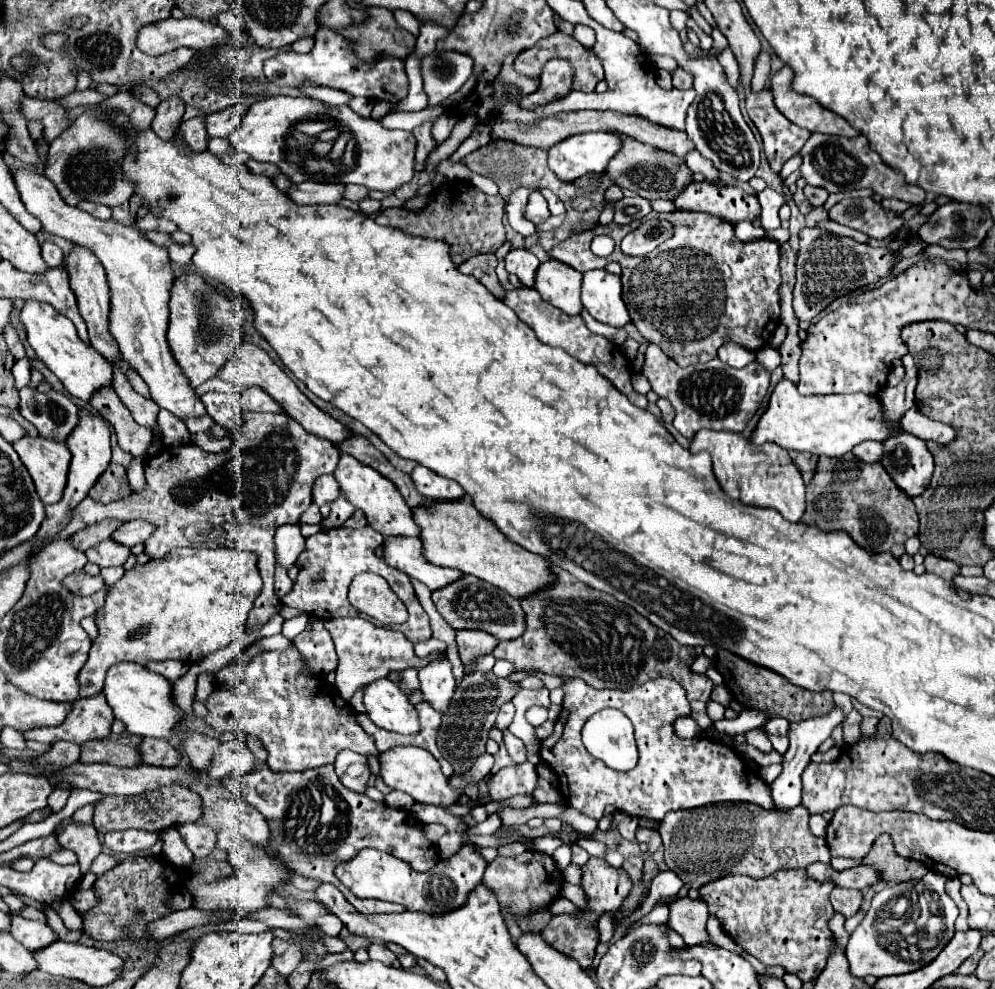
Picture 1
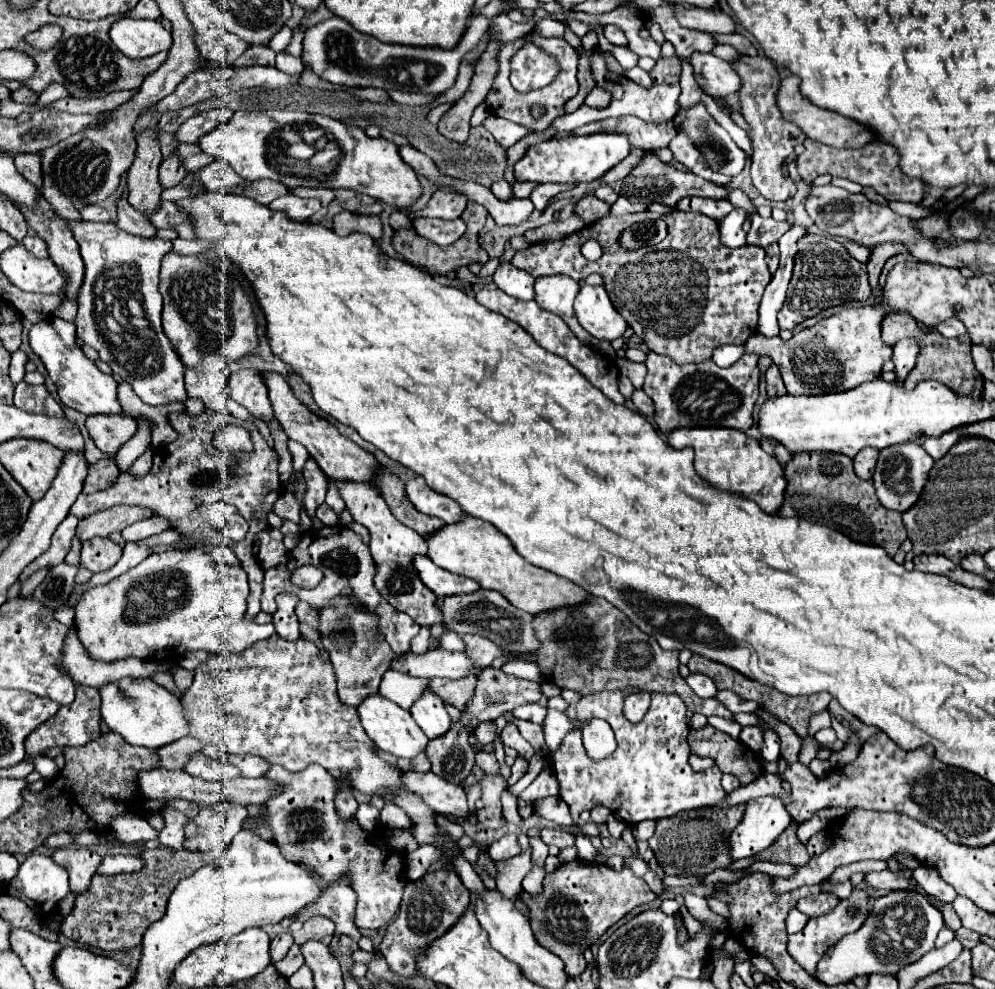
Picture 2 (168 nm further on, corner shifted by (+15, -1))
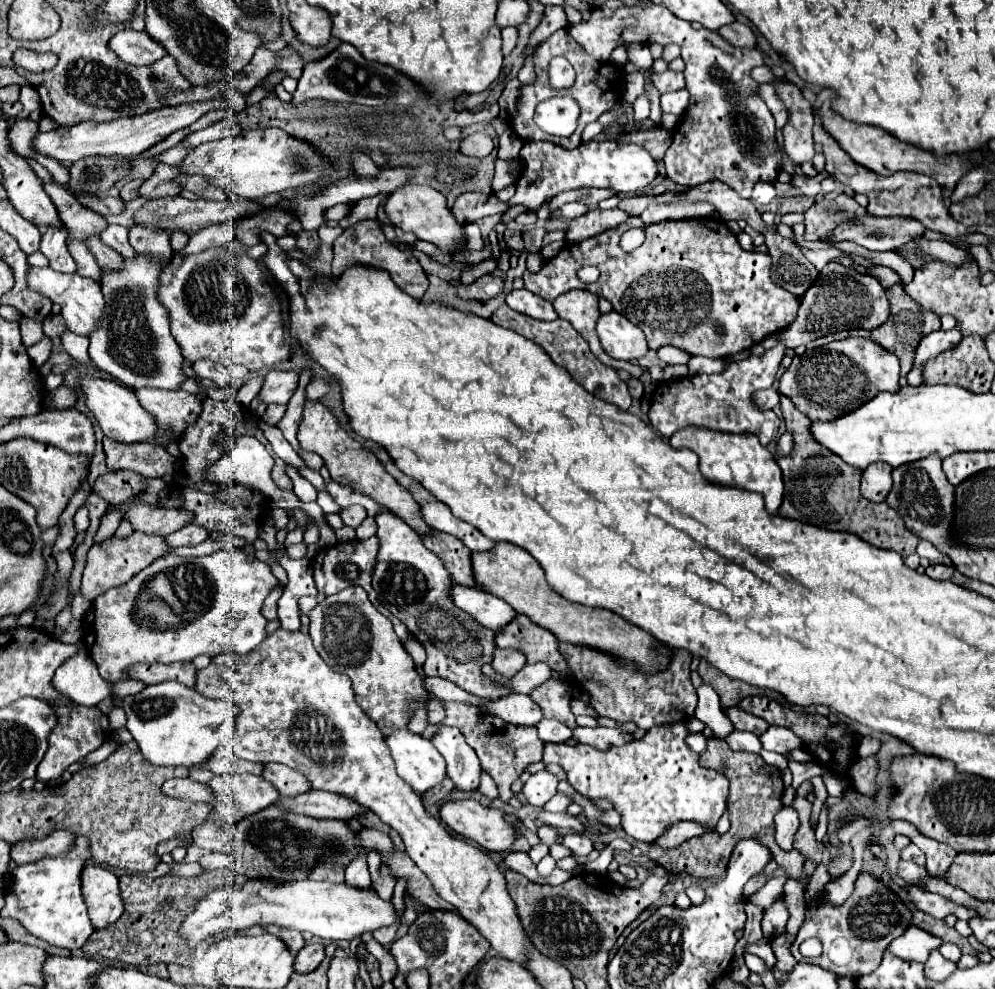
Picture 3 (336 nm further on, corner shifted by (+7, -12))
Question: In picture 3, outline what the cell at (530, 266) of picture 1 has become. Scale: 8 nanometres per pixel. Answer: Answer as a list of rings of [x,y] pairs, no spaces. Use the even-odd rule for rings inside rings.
[[[520,289],[520,291],[508,293],[506,295],[506,305],[512,307],[512,309],[516,309],[518,313],[524,313],[524,315],[540,319],[540,321],[558,319],[558,313],[554,311],[552,303],[544,301],[542,297],[536,297],[528,289]]]

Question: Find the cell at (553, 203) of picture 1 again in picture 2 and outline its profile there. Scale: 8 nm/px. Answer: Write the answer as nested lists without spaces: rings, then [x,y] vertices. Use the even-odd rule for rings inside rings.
[[[540,184],[532,190],[530,194],[530,200],[532,204],[536,206],[536,210],[544,210],[546,204],[560,192],[560,186],[558,184]]]

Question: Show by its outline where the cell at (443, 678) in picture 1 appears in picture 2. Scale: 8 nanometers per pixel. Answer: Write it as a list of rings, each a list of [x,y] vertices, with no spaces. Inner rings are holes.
[[[430,686],[424,688],[422,696],[410,708],[410,714],[428,738],[438,738],[450,728],[450,716],[444,708],[444,702],[432,694]]]

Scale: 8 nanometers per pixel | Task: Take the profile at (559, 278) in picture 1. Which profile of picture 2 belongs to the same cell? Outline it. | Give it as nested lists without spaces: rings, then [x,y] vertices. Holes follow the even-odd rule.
[[[548,276],[548,278],[536,278],[534,282],[534,300],[540,308],[552,312],[552,314],[558,314],[566,324],[568,328],[580,338],[580,342],[586,342],[586,344],[592,344],[594,350],[602,352],[602,354],[608,354],[608,358],[616,358],[616,352],[614,348],[608,344],[608,342],[600,342],[596,338],[592,338],[576,320],[574,316],[574,310],[572,310],[572,302],[574,302],[574,296],[578,294],[580,290],[580,284],[568,276]]]

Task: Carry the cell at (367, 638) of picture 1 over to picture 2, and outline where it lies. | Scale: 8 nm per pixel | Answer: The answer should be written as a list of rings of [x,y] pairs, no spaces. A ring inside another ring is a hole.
[[[428,650],[426,654],[396,654],[390,662],[392,670],[418,678],[462,678],[468,674],[478,674],[480,668],[474,668],[464,652],[444,652]]]

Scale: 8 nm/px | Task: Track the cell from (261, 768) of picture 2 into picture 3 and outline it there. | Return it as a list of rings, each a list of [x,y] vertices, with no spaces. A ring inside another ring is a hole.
[[[268,763],[266,765],[264,779],[270,781],[280,791],[282,797],[296,797],[296,795],[312,789],[308,785],[308,779],[302,773],[290,769],[286,765],[278,765],[278,763]]]

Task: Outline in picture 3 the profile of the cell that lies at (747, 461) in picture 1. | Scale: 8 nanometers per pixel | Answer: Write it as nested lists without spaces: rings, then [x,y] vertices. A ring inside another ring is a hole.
[[[682,429],[680,433],[674,433],[670,437],[670,445],[676,449],[682,449],[682,447],[692,449],[700,457],[700,471],[708,481],[726,485],[726,487],[758,491],[764,495],[768,513],[774,515],[778,511],[782,503],[782,493],[784,493],[782,471],[774,455],[760,445],[756,435],[752,433],[734,435],[734,433],[720,433],[712,429]]]

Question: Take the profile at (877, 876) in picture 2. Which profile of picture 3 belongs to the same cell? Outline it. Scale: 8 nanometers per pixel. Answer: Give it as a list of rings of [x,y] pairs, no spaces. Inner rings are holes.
[[[918,885],[908,887],[908,893],[910,893],[910,897],[912,897],[912,901],[916,903],[918,909],[930,913],[936,919],[944,919],[948,915],[954,915],[958,919],[968,921],[972,917],[978,917],[978,913],[974,909],[968,909],[964,905],[958,905],[958,903],[950,901],[948,897],[942,897],[942,895],[936,895],[936,893],[928,893],[928,891],[920,889]]]

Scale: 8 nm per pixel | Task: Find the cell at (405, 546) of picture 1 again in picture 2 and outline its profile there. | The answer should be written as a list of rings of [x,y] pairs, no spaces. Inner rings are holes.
[[[426,556],[412,558],[412,566],[414,566],[416,574],[420,574],[420,580],[424,582],[424,586],[428,586],[436,596],[470,594],[470,592],[474,592],[474,590],[480,588],[474,580],[470,580],[466,576],[458,576],[458,574],[452,574],[448,570],[438,568]]]

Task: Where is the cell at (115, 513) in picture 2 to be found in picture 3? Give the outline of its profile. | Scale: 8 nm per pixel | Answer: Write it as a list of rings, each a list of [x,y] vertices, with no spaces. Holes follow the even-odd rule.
[[[134,505],[126,515],[124,515],[134,531],[142,533],[152,533],[152,535],[168,535],[192,521],[192,513],[184,509],[164,509],[156,505]]]

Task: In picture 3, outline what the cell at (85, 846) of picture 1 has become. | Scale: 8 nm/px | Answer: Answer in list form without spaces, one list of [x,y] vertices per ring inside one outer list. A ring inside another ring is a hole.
[[[88,863],[82,871],[82,885],[92,925],[96,929],[114,925],[124,913],[118,877],[110,869]]]

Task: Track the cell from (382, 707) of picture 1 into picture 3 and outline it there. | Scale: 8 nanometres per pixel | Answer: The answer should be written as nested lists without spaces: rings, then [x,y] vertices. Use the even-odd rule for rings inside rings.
[[[398,729],[386,737],[386,745],[392,751],[398,775],[416,793],[426,793],[446,779],[444,757],[440,757],[440,751],[422,735],[414,735],[408,729]]]

